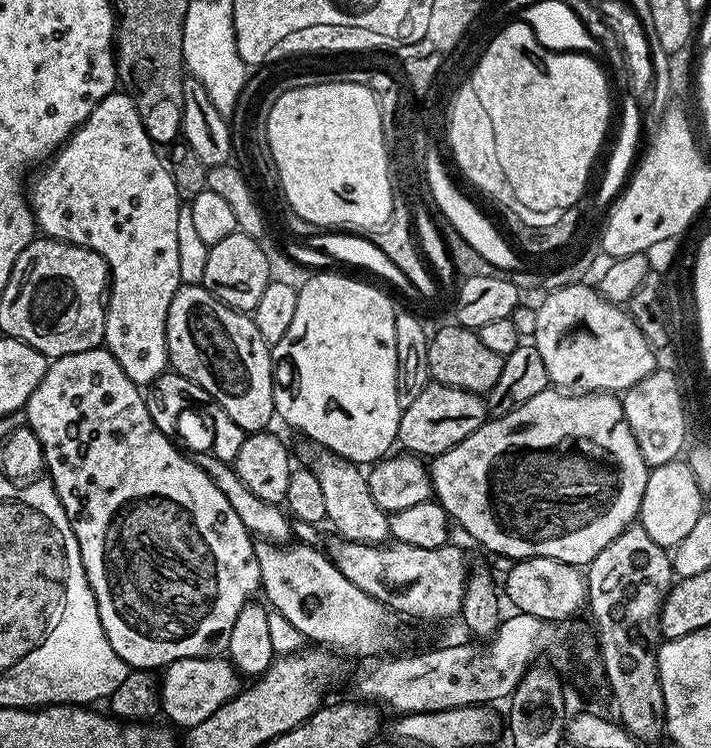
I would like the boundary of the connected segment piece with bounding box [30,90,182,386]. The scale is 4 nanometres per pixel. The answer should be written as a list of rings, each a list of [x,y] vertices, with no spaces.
[[[113,90],[109,96],[80,123],[76,133],[69,138],[63,148],[47,161],[39,169],[40,177],[30,184],[30,203],[32,205],[32,214],[36,217],[37,229],[45,237],[53,240],[64,240],[68,244],[77,244],[83,248],[89,248],[99,254],[108,264],[110,273],[110,295],[106,300],[106,311],[104,314],[104,344],[108,353],[116,359],[118,366],[126,370],[126,378],[130,378],[137,386],[150,386],[158,377],[169,367],[168,347],[166,346],[166,314],[170,310],[170,302],[174,294],[179,290],[180,275],[178,274],[178,214],[182,207],[182,201],[178,190],[174,186],[174,178],[167,163],[160,161],[157,145],[153,144],[152,139],[146,134],[142,126],[142,118],[134,106],[131,96],[124,90]]]

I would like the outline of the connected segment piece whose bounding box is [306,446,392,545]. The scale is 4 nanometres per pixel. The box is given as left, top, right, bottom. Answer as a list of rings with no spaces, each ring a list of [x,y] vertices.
[[[312,446],[309,449],[306,466],[314,474],[314,478],[318,478],[328,515],[327,523],[332,524],[336,531],[333,533],[341,540],[383,545],[392,534],[388,525],[390,516],[380,509],[378,502],[374,502],[368,477],[362,471],[361,465],[334,454],[329,448]]]

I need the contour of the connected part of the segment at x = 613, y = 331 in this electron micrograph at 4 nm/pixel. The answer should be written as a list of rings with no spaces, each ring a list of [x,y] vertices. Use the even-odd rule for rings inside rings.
[[[583,282],[562,289],[554,289],[544,296],[545,300],[536,308],[538,330],[534,343],[538,354],[542,354],[542,362],[546,362],[546,374],[549,381],[557,389],[567,390],[572,394],[582,392],[623,394],[627,388],[642,382],[642,378],[656,371],[658,356],[631,315],[621,305],[611,304],[593,285],[591,288],[589,284]]]

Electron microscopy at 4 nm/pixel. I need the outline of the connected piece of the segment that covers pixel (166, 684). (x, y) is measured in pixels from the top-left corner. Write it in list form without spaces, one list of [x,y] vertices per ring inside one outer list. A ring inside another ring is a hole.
[[[224,656],[176,660],[163,669],[162,679],[159,681],[163,715],[168,715],[180,730],[198,726],[198,722],[206,722],[206,718],[210,718],[210,714],[214,714],[214,710],[218,710],[227,700],[235,698],[242,688],[240,681],[240,672]]]

